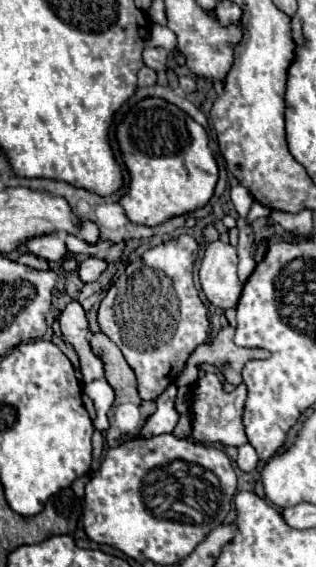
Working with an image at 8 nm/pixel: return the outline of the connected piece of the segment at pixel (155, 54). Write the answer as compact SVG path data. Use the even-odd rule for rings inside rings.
M147 47L143 51L143 61L147 67L155 69L155 71L165 71L165 63L167 63L167 51L161 47Z

